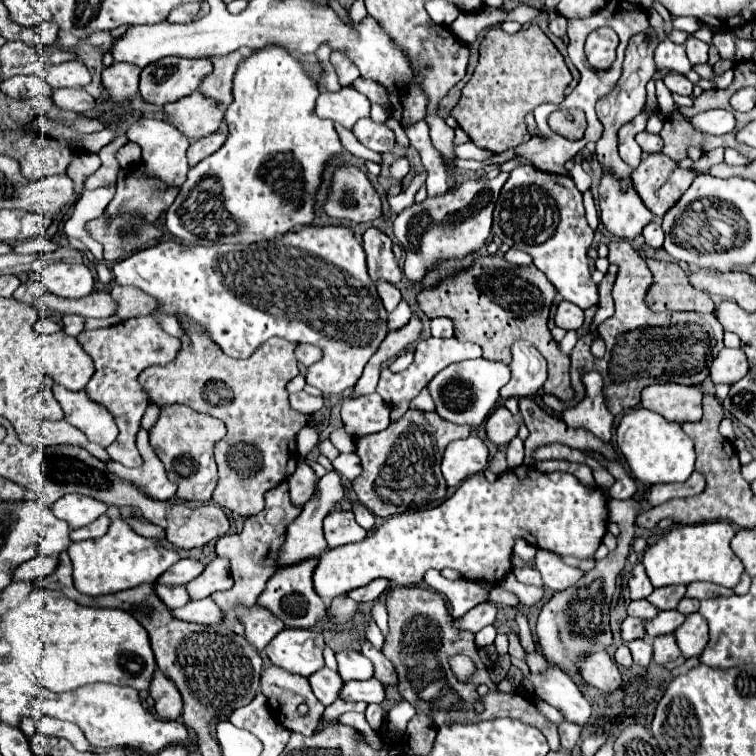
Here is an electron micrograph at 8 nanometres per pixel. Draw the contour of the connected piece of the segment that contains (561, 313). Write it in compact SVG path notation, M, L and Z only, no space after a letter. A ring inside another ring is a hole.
M562 301L556 309L556 327L570 331L570 329L580 329L584 323L584 311L578 309L578 305L570 301Z

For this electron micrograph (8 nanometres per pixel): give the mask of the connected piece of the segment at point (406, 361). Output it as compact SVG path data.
M406 351L406 353L402 353L388 369L390 369L392 373L400 373L400 371L404 371L404 369L412 363L412 359L414 359L414 353L412 353L412 351Z

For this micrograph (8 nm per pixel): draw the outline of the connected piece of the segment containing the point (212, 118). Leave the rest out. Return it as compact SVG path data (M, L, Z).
M198 91L166 105L164 111L176 129L180 129L186 137L196 139L214 133L224 117L224 107L218 107L216 101L202 97Z

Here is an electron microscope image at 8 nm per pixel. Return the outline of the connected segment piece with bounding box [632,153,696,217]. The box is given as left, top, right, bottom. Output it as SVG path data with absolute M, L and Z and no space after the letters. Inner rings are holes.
M662 153L644 155L634 173L632 185L642 195L644 205L656 215L664 217L664 213L682 197L682 193L690 187L696 177L690 169L680 169L670 157ZM664 175L670 175L664 183Z

